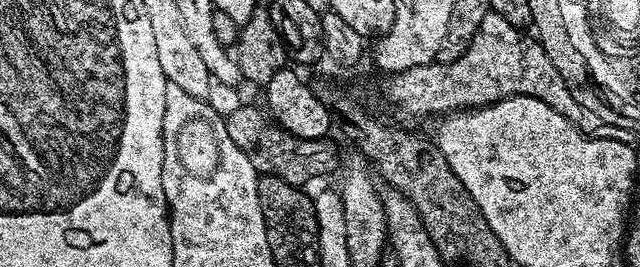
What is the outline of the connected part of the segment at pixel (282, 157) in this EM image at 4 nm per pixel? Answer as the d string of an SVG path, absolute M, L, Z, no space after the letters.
M241 105L238 109L233 109L230 113L224 114L227 135L247 159L251 159L251 167L259 175L275 175L287 179L287 183L292 185L308 186L309 177L321 177L324 173L329 173L337 165L337 145L333 139L320 137L319 139L299 139L292 137L286 129L282 129L272 116L264 108L256 109L253 105Z

